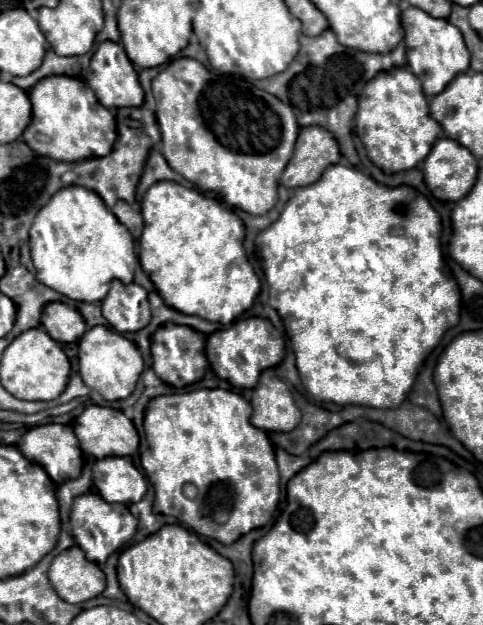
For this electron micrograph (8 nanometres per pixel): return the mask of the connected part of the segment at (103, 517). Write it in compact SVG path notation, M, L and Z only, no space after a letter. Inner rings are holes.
M86 493L84 497L76 497L74 501L70 511L70 525L72 525L72 535L78 547L84 549L86 557L98 565L104 565L110 553L118 551L126 541L132 539L138 521L126 505L110 504L96 493Z

